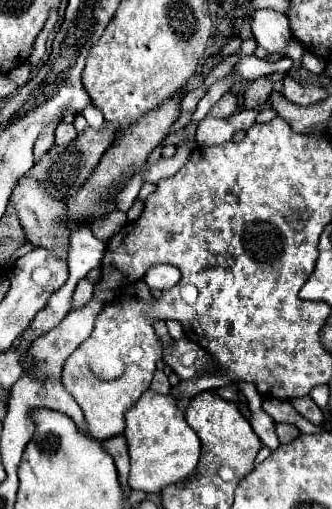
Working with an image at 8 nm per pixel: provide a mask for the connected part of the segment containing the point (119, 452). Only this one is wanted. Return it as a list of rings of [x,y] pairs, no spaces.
[[[119,435],[119,437],[113,437],[113,439],[107,439],[103,443],[103,447],[113,455],[115,459],[115,465],[117,465],[117,473],[119,473],[119,483],[123,487],[127,487],[127,475],[129,475],[129,451],[127,451],[127,443],[125,443],[125,437]]]

